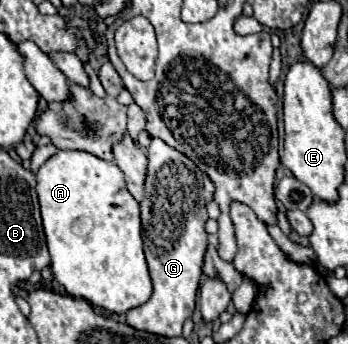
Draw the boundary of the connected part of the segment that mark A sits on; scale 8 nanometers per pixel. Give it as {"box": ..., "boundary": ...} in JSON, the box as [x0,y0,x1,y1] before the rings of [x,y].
{"box":[36,149,152,313],"boundary":[[[60,149],[36,171],[36,181],[36,193],[50,251],[50,267],[68,295],[86,299],[90,305],[96,305],[110,313],[126,313],[134,307],[144,305],[152,295],[152,283],[142,251],[140,209],[138,201],[128,193],[124,185],[120,167],[84,151]]]}

